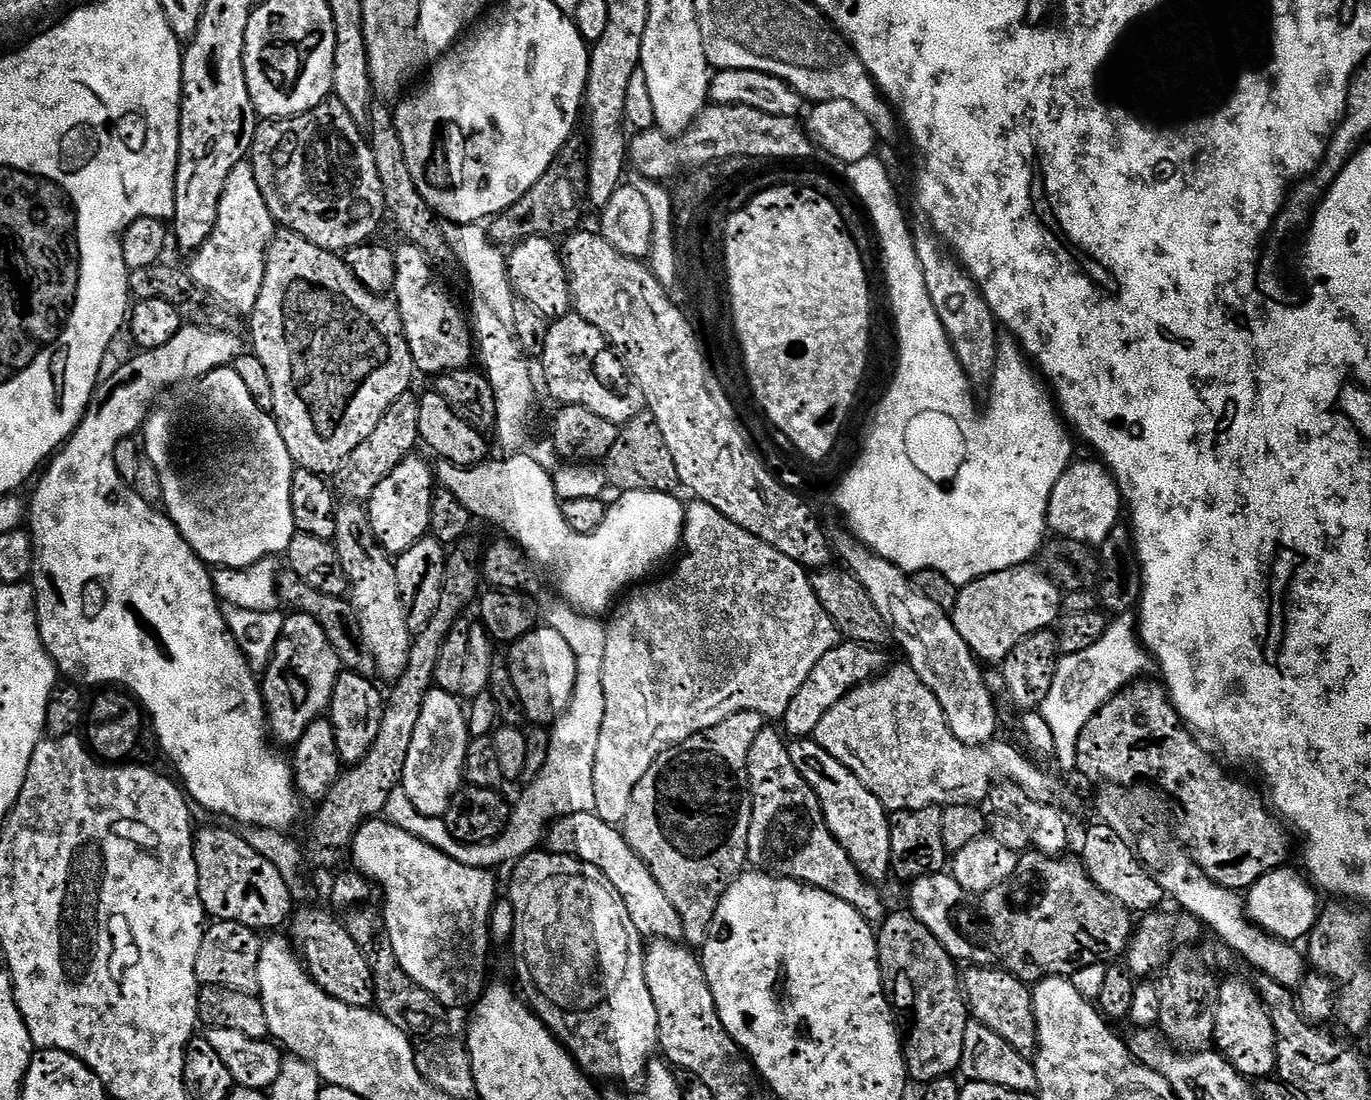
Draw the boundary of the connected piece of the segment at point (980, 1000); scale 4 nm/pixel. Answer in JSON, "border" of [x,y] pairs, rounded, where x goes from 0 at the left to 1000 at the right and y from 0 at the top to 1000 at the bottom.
{"border":[[[709,880],[702,890],[702,898],[713,932],[734,944],[734,947],[737,947],[740,955],[748,958],[756,956],[756,933],[753,899],[751,895],[747,895],[738,884],[729,884],[726,880]]]}

